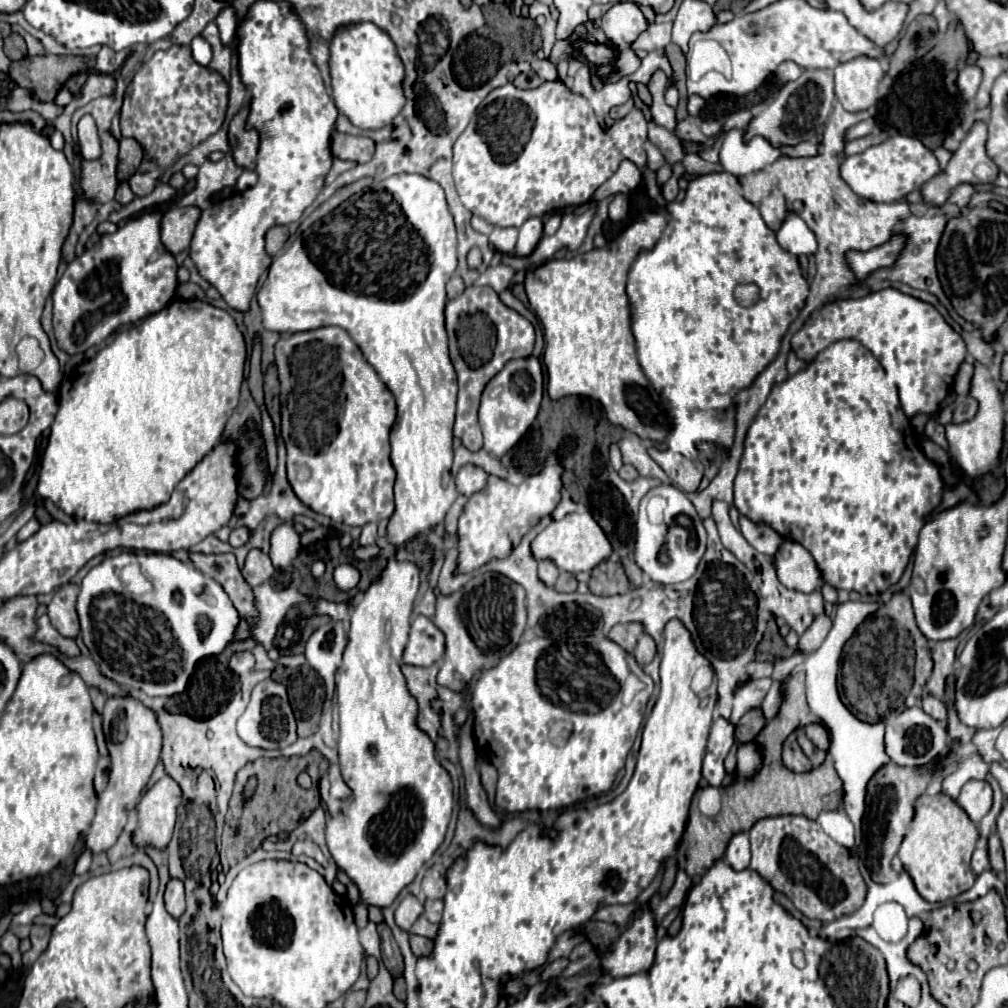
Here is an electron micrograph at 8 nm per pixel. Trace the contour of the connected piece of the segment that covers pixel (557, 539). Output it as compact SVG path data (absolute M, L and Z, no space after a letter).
M590 512L584 514L568 514L562 520L552 520L530 544L532 556L536 560L550 560L558 566L562 572L590 572L598 562L608 558L612 554L612 546L598 526L598 522L592 518Z

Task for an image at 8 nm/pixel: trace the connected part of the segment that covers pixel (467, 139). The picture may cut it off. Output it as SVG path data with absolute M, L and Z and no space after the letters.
M558 78L554 82L544 82L540 84L538 88L532 88L532 90L522 90L522 88L516 88L514 84L506 84L506 86L500 86L496 90L492 90L484 102L478 106L476 114L472 116L468 128L460 134L460 138L456 140L454 144L454 182L458 186L458 196L462 200L462 204L476 216L482 216L486 222L494 224L494 226L516 226L520 228L528 218L532 216L544 216L544 214L552 214L556 210L564 210L564 208L570 208L570 206L580 206L584 202L590 202L594 192L618 170L620 162L624 158L632 160L638 168L642 168L646 164L646 152L642 148L642 144L646 142L646 130L644 130L644 114L642 110L638 108L632 108L632 112L620 120L616 120L610 128L602 128L590 108L590 104L586 102L586 98L582 94L574 94L572 90L568 90L568 86Z

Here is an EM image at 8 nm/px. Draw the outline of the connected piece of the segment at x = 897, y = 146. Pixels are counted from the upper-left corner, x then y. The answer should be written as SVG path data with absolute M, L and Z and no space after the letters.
M892 136L888 142L870 146L862 154L846 156L840 164L842 180L862 198L872 202L896 202L906 198L910 192L920 190L928 180L940 174L936 156L912 136Z

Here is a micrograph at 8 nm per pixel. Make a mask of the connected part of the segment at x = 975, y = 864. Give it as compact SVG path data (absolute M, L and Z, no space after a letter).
M974 850L974 854L972 854L972 870L976 872L976 874L980 874L980 872L984 872L984 870L988 870L990 868L990 862L988 862L988 852L986 850Z

